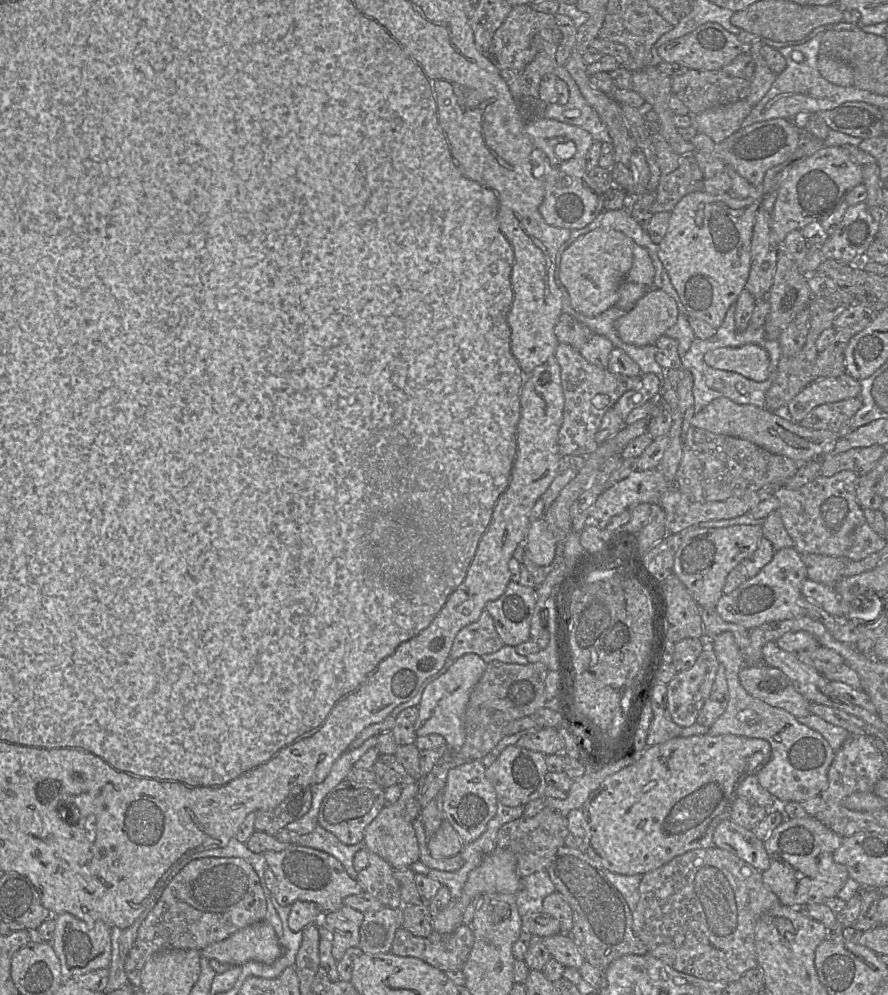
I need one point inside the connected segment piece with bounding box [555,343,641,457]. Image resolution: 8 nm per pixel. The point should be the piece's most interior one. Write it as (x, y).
(589, 391)

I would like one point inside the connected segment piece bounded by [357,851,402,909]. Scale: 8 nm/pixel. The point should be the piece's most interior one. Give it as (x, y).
(377, 879)

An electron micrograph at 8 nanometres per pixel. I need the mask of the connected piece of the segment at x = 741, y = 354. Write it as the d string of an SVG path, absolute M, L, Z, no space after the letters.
M754 344L718 348L707 352L703 360L711 368L735 372L756 382L765 381L769 374L768 353Z

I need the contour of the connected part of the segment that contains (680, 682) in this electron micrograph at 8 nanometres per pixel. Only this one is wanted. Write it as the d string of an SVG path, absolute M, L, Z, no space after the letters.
M705 641L705 647L692 667L677 672L666 684L666 707L671 720L686 728L696 723L697 715L707 700L719 667L719 662L713 649Z

